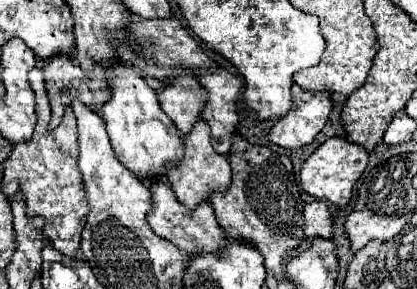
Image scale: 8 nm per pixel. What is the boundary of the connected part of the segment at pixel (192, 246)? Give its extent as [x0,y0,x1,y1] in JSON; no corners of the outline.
[143,178,225,254]

